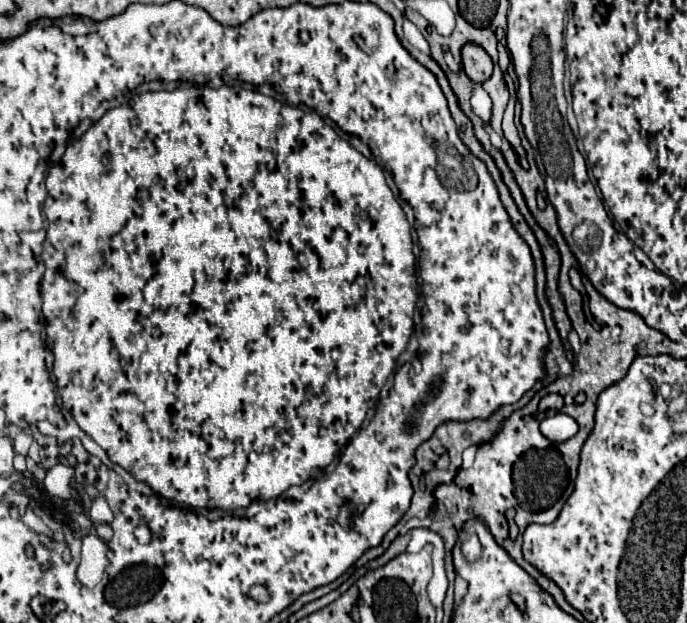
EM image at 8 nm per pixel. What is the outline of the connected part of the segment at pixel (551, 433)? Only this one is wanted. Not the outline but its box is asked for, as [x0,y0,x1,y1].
[540,412,578,442]

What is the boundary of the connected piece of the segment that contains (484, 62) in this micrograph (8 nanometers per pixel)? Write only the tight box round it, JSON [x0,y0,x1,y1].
[462,44,492,84]

